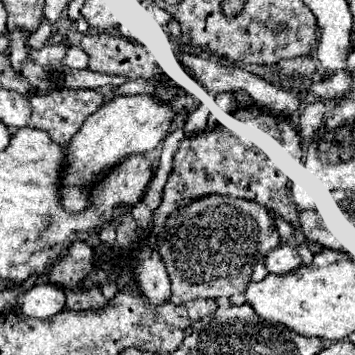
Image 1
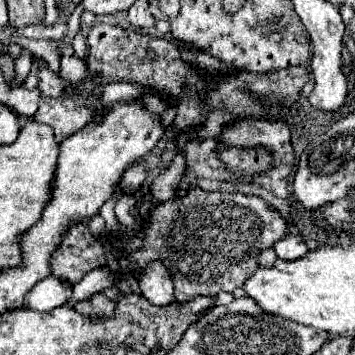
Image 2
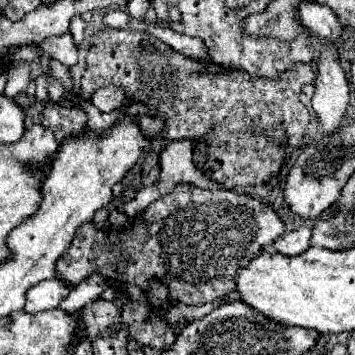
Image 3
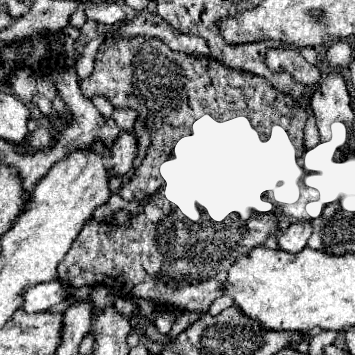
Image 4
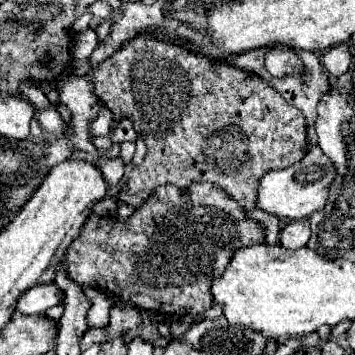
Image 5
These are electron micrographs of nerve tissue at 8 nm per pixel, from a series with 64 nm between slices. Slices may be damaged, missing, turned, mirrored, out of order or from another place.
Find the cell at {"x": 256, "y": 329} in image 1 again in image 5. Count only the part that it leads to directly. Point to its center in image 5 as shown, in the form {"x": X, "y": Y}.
{"x": 212, "y": 347}

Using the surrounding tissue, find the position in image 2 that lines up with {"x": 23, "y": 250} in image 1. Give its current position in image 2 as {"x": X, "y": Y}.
{"x": 28, "y": 245}

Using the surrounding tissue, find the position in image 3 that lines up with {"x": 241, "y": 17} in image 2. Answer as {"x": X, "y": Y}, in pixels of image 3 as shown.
{"x": 241, "y": 17}

